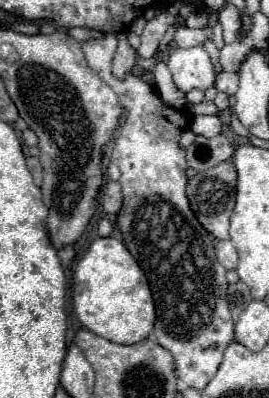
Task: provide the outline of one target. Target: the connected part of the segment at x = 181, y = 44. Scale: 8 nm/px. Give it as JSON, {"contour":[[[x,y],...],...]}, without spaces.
{"contour":[[[179,28],[173,36],[173,44],[177,48],[193,48],[193,46],[201,46],[207,38],[211,38],[213,30],[211,28],[203,28],[203,30],[193,30],[193,28]]]}

